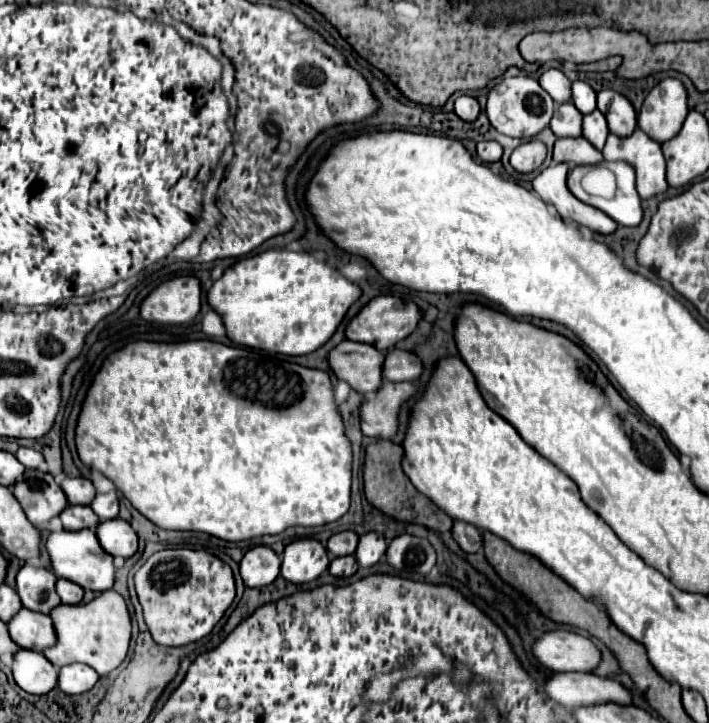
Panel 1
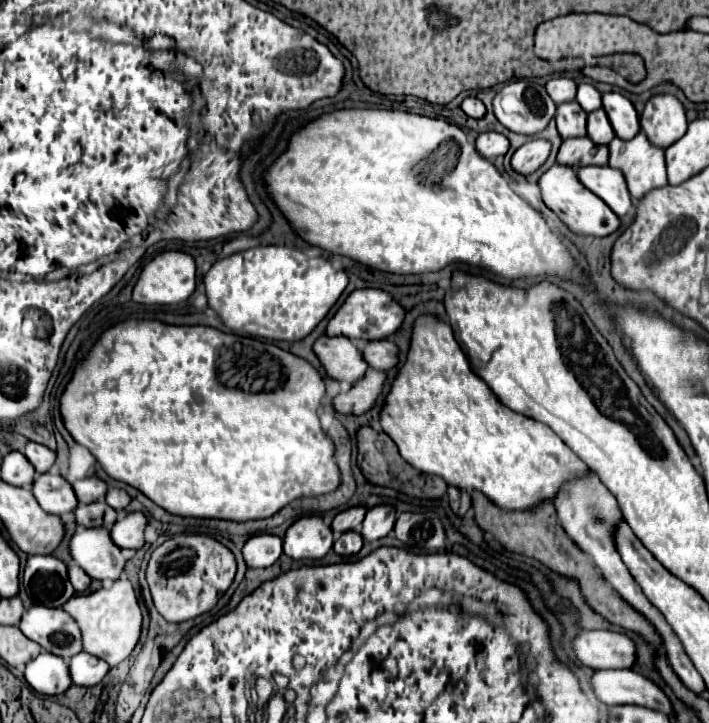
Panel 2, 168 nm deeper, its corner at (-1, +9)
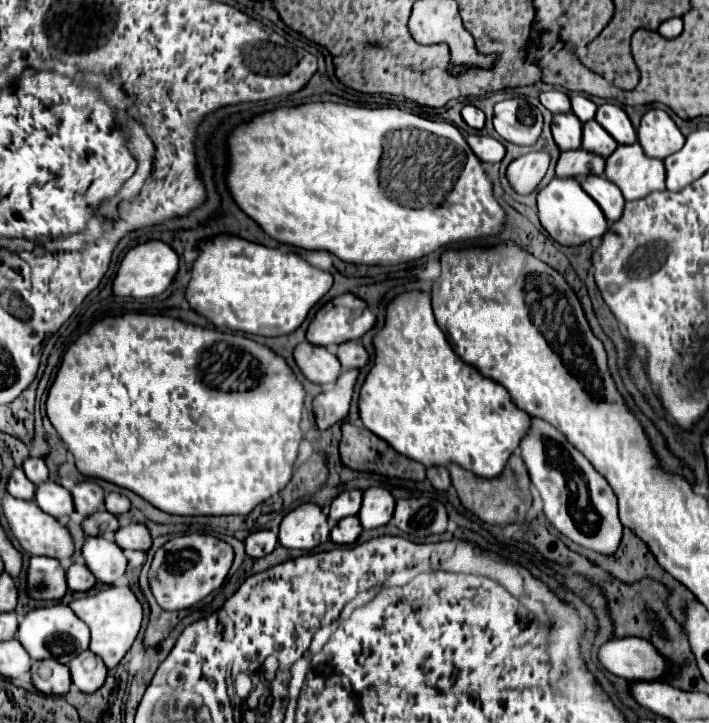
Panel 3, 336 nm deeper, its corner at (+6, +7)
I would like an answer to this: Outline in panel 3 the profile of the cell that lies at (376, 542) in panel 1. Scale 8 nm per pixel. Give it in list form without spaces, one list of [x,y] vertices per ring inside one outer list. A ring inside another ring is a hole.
[[[369,488],[363,494],[363,506],[357,514],[363,530],[373,530],[385,526],[395,510],[395,500],[385,488]]]

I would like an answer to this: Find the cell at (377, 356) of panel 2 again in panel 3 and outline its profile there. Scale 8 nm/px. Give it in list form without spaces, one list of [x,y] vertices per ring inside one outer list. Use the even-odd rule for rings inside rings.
[[[345,342],[335,348],[335,354],[343,366],[343,370],[363,368],[369,364],[369,352],[361,342]]]

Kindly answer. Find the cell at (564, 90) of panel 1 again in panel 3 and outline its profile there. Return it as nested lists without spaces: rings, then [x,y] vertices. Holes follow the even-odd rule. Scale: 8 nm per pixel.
[[[549,90],[549,92],[541,92],[539,96],[541,104],[551,110],[553,114],[561,114],[561,112],[569,112],[571,110],[571,102],[569,96],[561,90]]]

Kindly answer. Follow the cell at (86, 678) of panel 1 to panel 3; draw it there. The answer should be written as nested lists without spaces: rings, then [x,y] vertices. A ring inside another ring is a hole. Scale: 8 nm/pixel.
[[[85,650],[81,652],[81,656],[73,658],[69,664],[69,670],[71,670],[73,684],[87,694],[101,688],[107,676],[107,666],[91,650]]]

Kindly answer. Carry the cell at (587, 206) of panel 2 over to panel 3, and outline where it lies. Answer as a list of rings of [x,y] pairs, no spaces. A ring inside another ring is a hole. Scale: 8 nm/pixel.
[[[555,176],[545,188],[537,194],[537,208],[539,208],[539,220],[541,226],[549,232],[549,236],[563,244],[563,246],[579,246],[591,238],[601,238],[609,224],[603,216],[603,210],[597,206],[597,202],[579,188],[577,178],[559,178]]]

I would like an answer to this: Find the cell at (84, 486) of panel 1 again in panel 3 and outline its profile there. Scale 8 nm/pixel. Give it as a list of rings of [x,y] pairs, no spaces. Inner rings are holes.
[[[79,482],[75,484],[75,488],[71,490],[73,502],[75,502],[75,510],[81,516],[91,516],[93,512],[103,508],[103,488],[95,482]]]

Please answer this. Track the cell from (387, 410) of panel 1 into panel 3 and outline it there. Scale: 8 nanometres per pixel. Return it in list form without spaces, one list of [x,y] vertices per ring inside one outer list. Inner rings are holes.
[[[347,370],[339,376],[337,384],[333,390],[319,394],[313,400],[313,414],[315,414],[315,422],[319,420],[319,428],[325,430],[337,422],[341,422],[351,408],[351,400],[353,400],[353,392],[355,392],[355,384],[357,384],[357,376],[359,370]]]

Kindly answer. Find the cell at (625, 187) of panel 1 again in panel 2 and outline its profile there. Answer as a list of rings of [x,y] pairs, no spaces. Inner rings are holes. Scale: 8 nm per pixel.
[[[584,166],[578,170],[578,178],[590,192],[600,196],[620,218],[626,216],[632,208],[632,198],[620,170],[612,170],[610,166]]]

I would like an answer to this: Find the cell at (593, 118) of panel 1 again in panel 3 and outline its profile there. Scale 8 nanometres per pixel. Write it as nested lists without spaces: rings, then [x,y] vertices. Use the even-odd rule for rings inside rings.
[[[589,120],[589,122],[583,124],[583,144],[581,144],[581,148],[607,158],[617,148],[617,142],[595,120]]]

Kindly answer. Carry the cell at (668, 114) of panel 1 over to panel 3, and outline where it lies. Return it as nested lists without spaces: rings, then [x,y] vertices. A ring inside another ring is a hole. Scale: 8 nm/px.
[[[651,108],[641,118],[637,138],[643,152],[659,160],[677,152],[685,144],[685,136],[677,128],[677,124],[671,120],[671,116],[665,110],[659,108]]]

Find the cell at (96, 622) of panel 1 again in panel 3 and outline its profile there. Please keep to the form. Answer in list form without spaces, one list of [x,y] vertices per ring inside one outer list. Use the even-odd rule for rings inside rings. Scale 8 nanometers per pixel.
[[[113,584],[93,596],[85,596],[79,600],[73,600],[69,608],[89,626],[91,630],[91,646],[89,650],[97,654],[107,668],[113,668],[119,664],[119,660],[127,654],[133,640],[137,638],[137,632],[141,628],[143,608],[129,586],[125,584]]]

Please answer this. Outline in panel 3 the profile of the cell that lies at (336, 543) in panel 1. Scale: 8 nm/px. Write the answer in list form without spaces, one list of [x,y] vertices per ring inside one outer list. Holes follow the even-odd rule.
[[[351,490],[351,492],[343,492],[339,494],[333,502],[331,502],[331,512],[329,512],[329,526],[333,528],[339,520],[347,518],[347,516],[355,516],[361,508],[361,492],[359,490]]]

